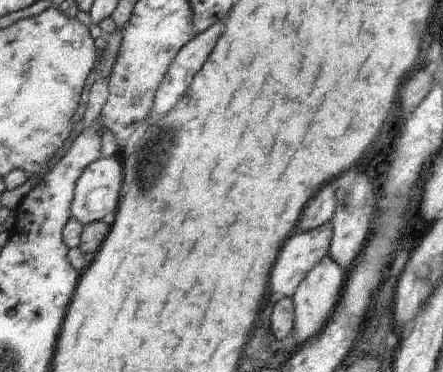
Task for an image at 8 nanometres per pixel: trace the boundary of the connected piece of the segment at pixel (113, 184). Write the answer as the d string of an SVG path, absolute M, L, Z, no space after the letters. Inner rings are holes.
M112 155L91 163L76 183L76 195L72 203L72 217L85 226L103 221L109 213L116 213L124 183L124 164Z

